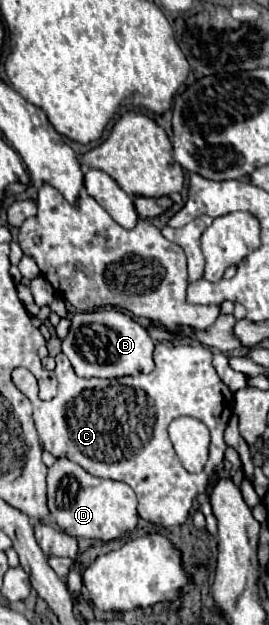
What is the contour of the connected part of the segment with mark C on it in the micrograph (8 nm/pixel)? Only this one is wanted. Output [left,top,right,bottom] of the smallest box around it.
[33,342,233,526]

